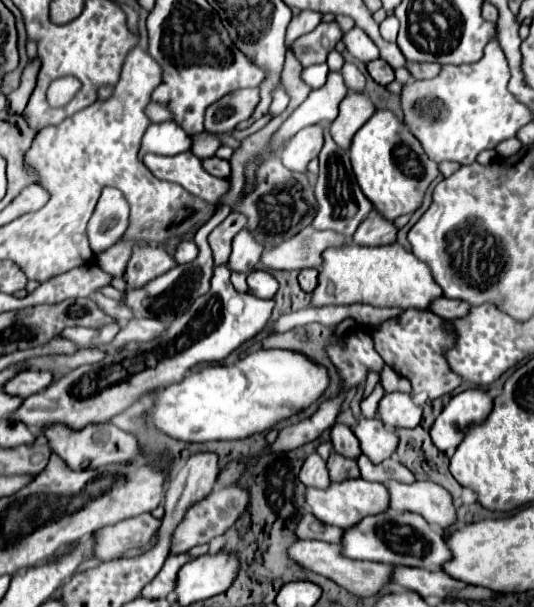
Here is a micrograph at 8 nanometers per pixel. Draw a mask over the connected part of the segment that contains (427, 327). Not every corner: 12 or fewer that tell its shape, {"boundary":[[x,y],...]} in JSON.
{"boundary":[[406,309],[372,331],[380,357],[411,383],[417,405],[462,377],[444,353],[456,333]]}

